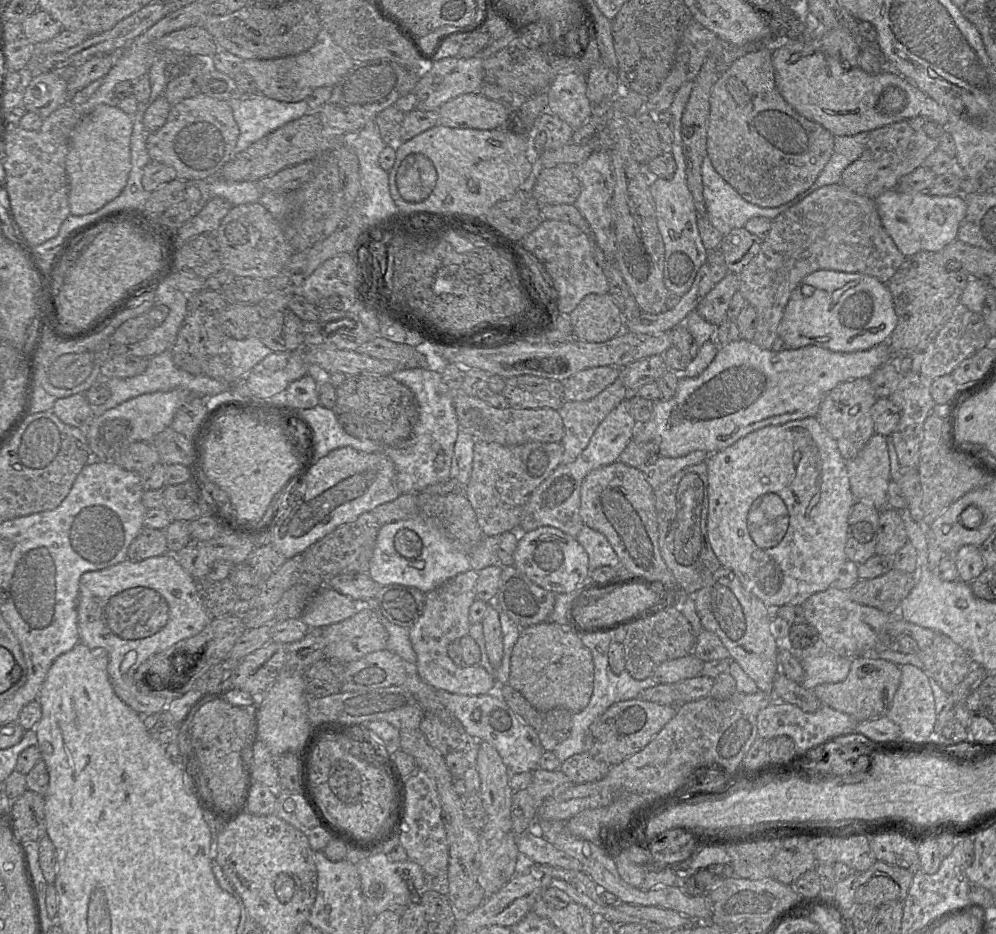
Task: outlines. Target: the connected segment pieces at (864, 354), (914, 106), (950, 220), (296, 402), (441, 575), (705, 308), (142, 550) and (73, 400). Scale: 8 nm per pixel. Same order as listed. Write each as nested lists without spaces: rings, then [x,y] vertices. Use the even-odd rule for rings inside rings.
[[[738,339],[719,345],[715,358],[700,375],[680,378],[671,399],[654,402],[650,419],[644,424],[638,424],[632,440],[640,443],[655,442],[659,454],[668,458],[682,457],[697,450],[713,454],[764,426],[816,417],[821,401],[836,385],[857,378],[869,378],[877,368],[891,359],[892,351],[888,342],[856,352],[833,352],[816,345],[775,352],[763,349],[752,341]]]
[[[788,41],[772,51],[772,64],[776,86],[784,100],[801,116],[820,124],[833,136],[851,136],[861,132],[871,132],[885,125],[917,116],[927,117],[940,126],[946,125],[948,120],[944,107],[895,70],[885,69],[879,74],[871,75],[859,66],[845,68],[840,61],[825,52],[819,42]]]
[[[890,189],[877,196],[874,202],[884,230],[904,256],[910,256],[920,251],[936,252],[954,241],[957,238],[959,224],[967,210],[964,197],[960,194],[933,196],[927,192],[910,190],[897,192],[894,189]]]
[[[308,364],[308,374],[298,380],[293,381],[285,389],[284,397],[286,399],[286,403],[293,410],[309,409],[315,407],[319,404],[318,395],[316,391],[317,381],[323,380],[325,376],[329,375],[331,374],[324,374],[318,366]]]
[[[412,517],[382,525],[370,561],[369,576],[384,586],[399,584],[428,594],[460,573],[471,569],[468,556],[457,550],[430,520]]]
[[[728,273],[699,302],[698,314],[707,322],[718,326],[726,321],[726,313],[733,295],[739,289],[739,277]]]
[[[144,527],[130,544],[127,559],[142,561],[147,558],[167,553],[164,530]]]
[[[84,393],[56,399],[51,411],[64,424],[84,429],[84,435],[85,429],[93,417],[91,406]]]

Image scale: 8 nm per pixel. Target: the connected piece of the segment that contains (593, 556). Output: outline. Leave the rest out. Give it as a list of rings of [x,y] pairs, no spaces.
[[[584,525],[575,539],[588,555],[589,573],[598,567],[610,566],[615,569],[620,565],[611,545],[599,532]]]

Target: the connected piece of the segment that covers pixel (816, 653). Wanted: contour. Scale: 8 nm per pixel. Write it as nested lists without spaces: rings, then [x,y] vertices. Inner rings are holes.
[[[822,641],[802,651],[792,652],[804,669],[802,686],[806,689],[813,689],[823,683],[843,681],[849,673],[853,659],[839,656]]]

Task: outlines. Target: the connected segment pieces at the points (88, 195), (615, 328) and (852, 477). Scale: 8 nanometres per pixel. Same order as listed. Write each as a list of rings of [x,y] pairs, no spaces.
[[[101,104],[73,129],[66,156],[70,214],[93,213],[115,199],[126,185],[131,169],[130,138],[133,117],[117,106]]]
[[[606,294],[585,296],[569,314],[573,337],[582,342],[606,342],[624,331],[624,317]]]
[[[874,433],[856,457],[847,461],[850,488],[856,500],[871,503],[878,510],[888,507],[887,490],[891,482],[886,437]]]

